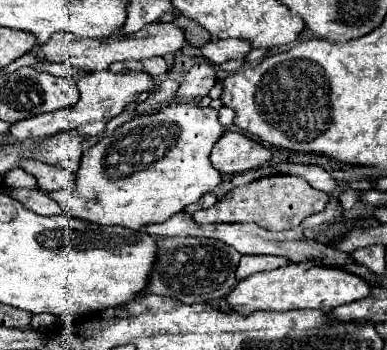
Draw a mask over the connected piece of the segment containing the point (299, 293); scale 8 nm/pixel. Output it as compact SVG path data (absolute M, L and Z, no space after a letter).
M313 263L285 265L273 271L255 273L237 283L227 295L231 311L251 315L251 311L291 311L291 309L333 309L345 303L359 301L371 293L371 285L361 277L353 277L343 269L329 269Z

